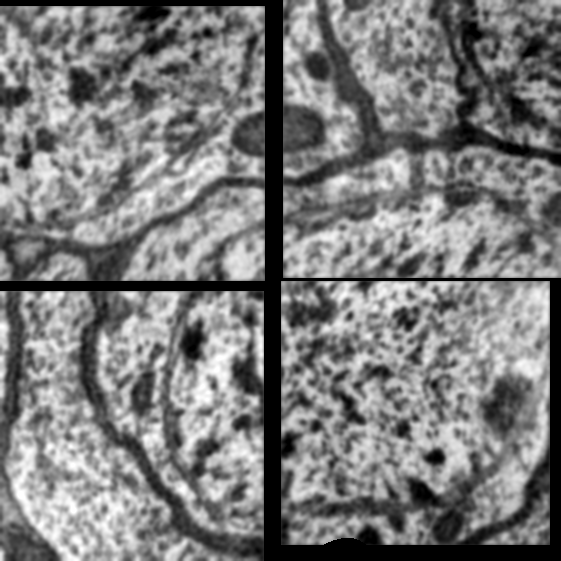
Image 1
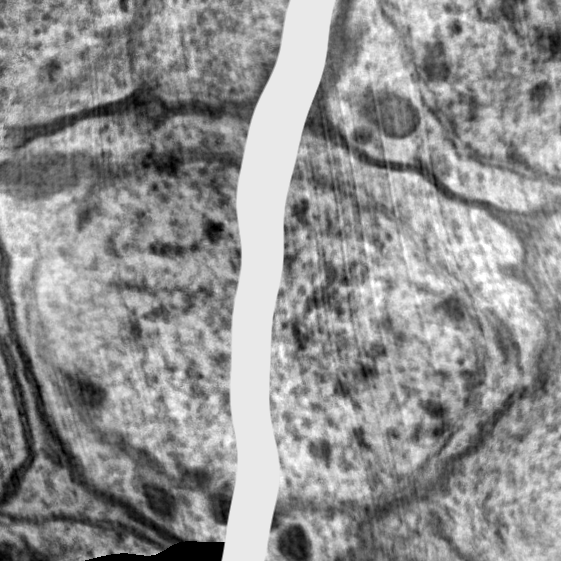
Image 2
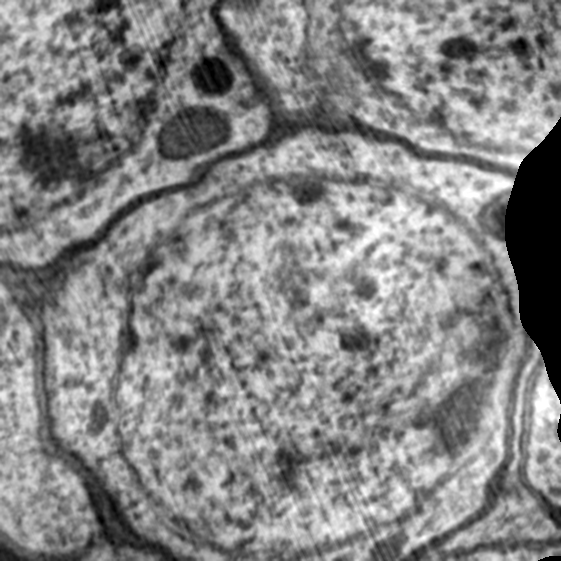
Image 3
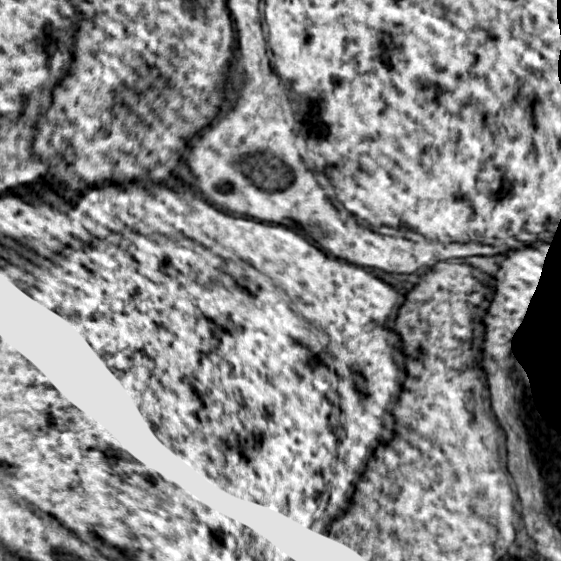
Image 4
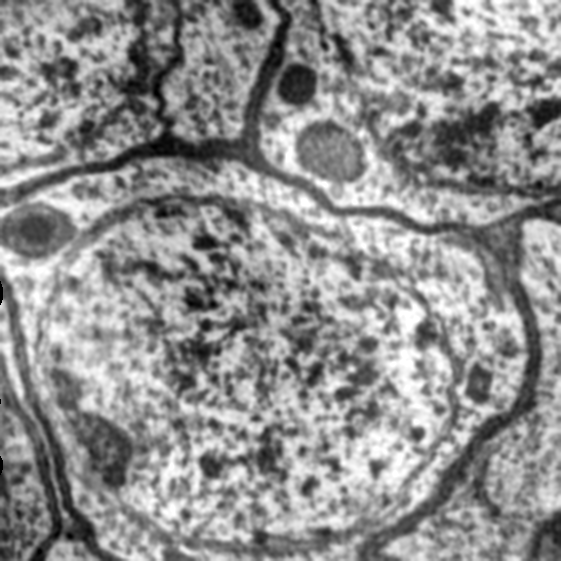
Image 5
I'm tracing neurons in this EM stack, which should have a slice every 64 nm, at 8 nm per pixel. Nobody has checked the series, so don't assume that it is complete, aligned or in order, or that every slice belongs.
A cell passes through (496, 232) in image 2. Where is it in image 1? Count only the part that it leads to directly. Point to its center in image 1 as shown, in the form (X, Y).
(374, 331)

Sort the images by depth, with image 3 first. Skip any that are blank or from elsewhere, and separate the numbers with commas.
3, 5, 1, 2, 4

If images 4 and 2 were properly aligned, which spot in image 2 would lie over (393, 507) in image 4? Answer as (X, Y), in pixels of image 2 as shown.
(515, 448)

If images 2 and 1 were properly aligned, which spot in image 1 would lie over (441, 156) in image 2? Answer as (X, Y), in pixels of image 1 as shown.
(204, 168)

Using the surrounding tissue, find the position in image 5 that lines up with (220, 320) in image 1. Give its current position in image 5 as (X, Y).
(390, 322)

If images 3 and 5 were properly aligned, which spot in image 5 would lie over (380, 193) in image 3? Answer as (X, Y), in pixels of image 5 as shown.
(168, 206)

